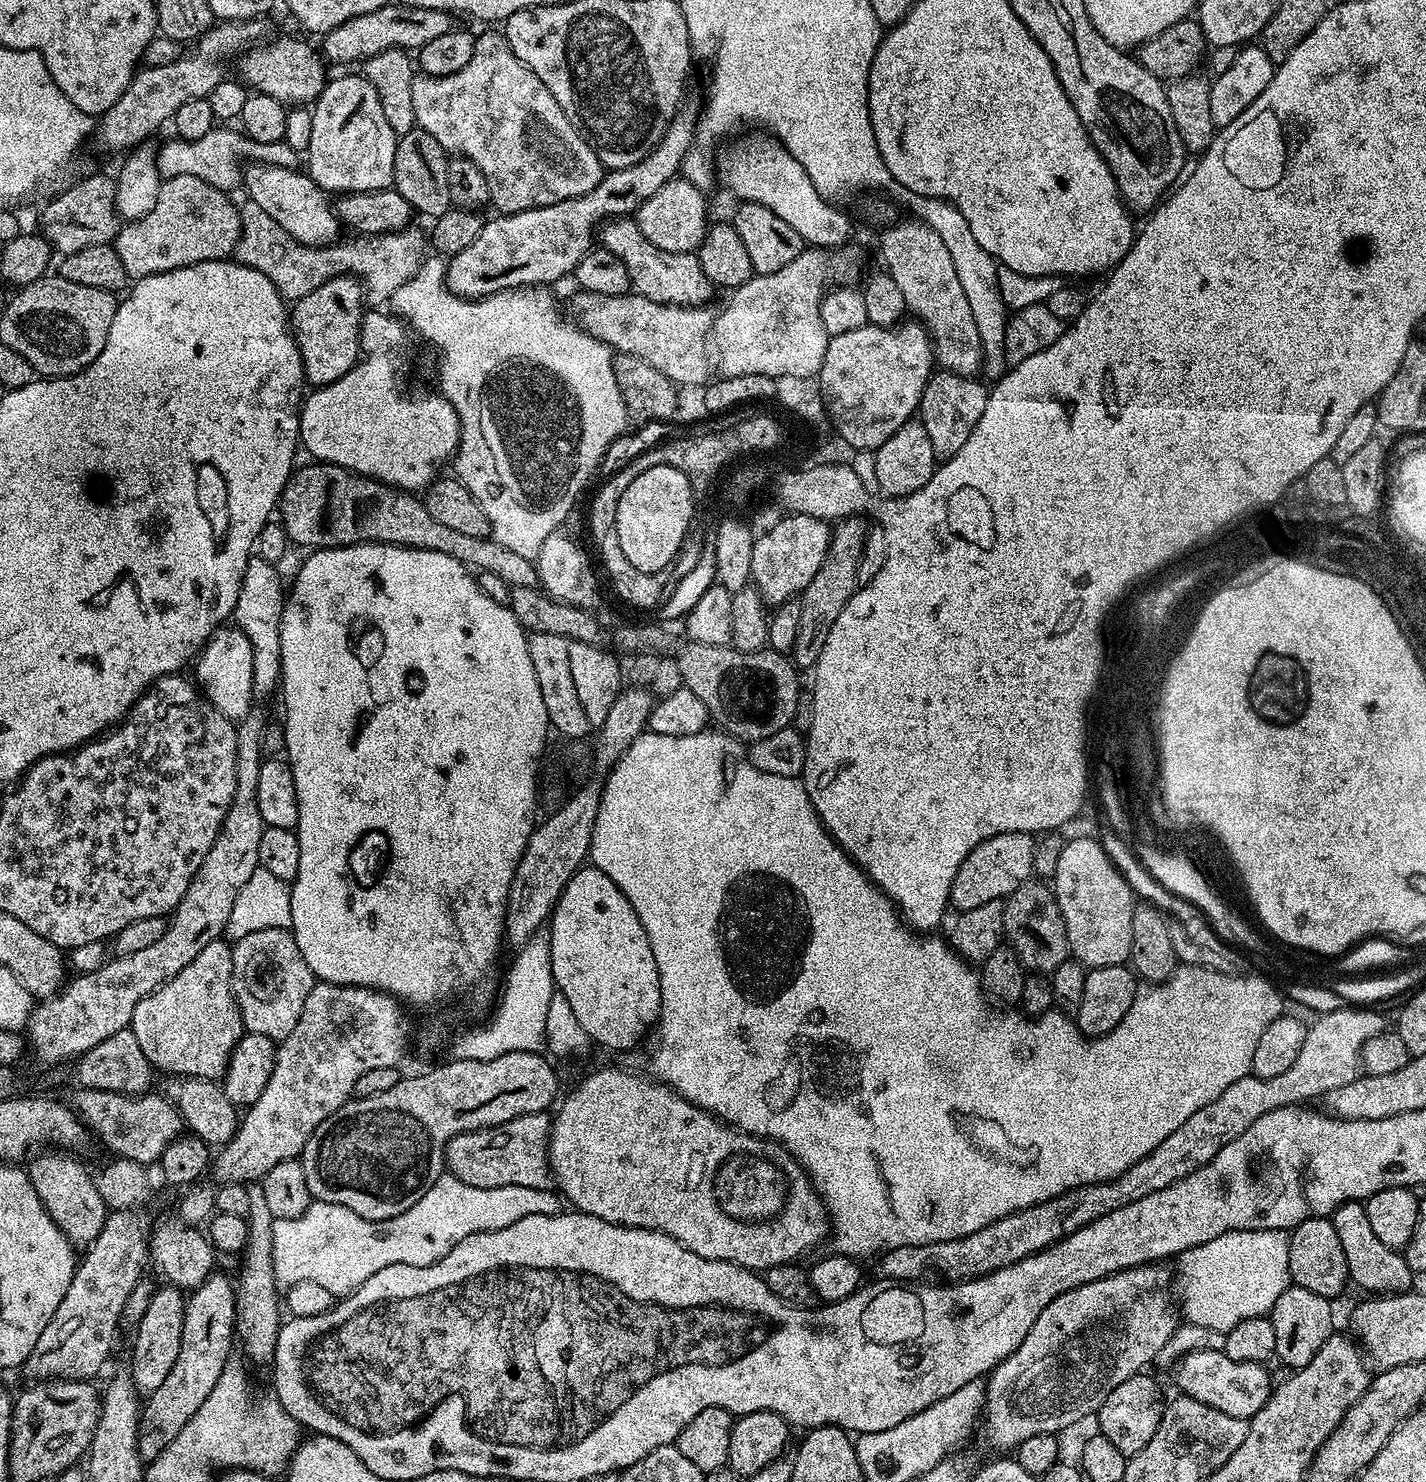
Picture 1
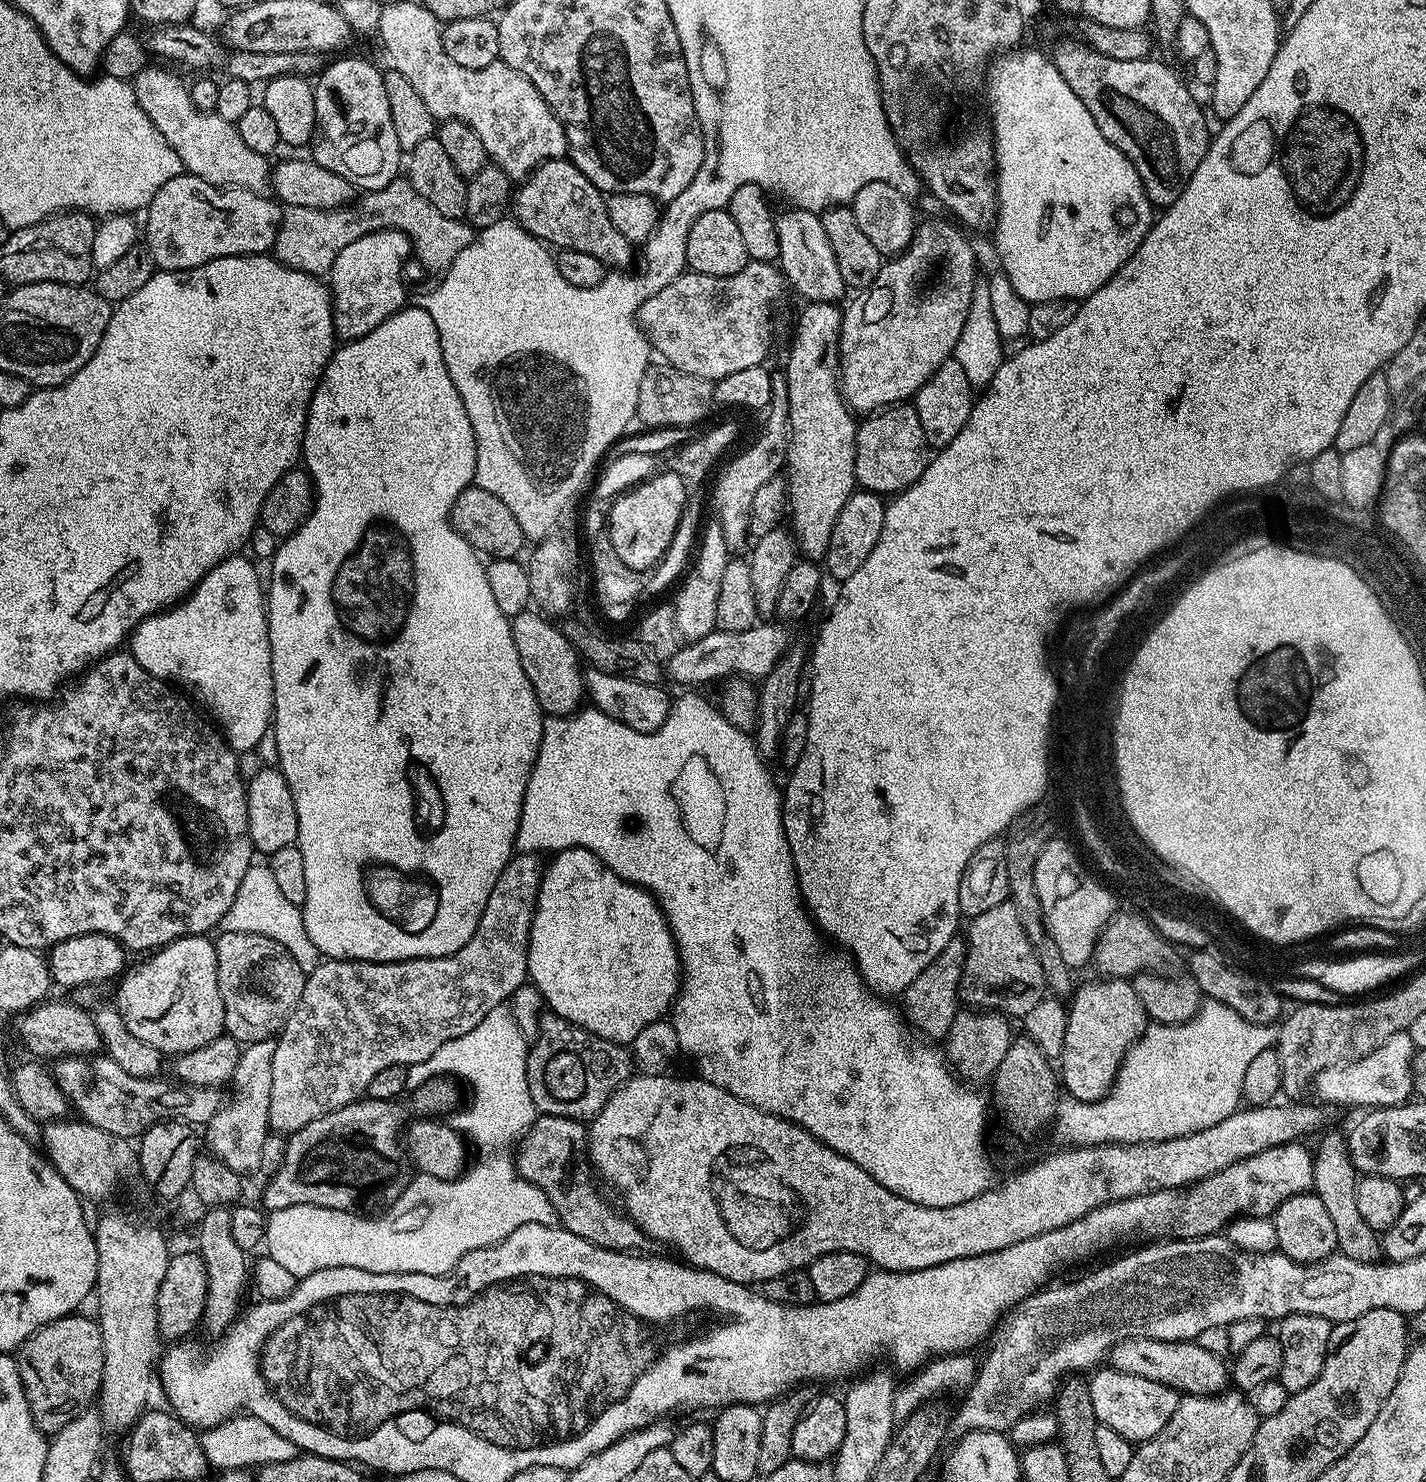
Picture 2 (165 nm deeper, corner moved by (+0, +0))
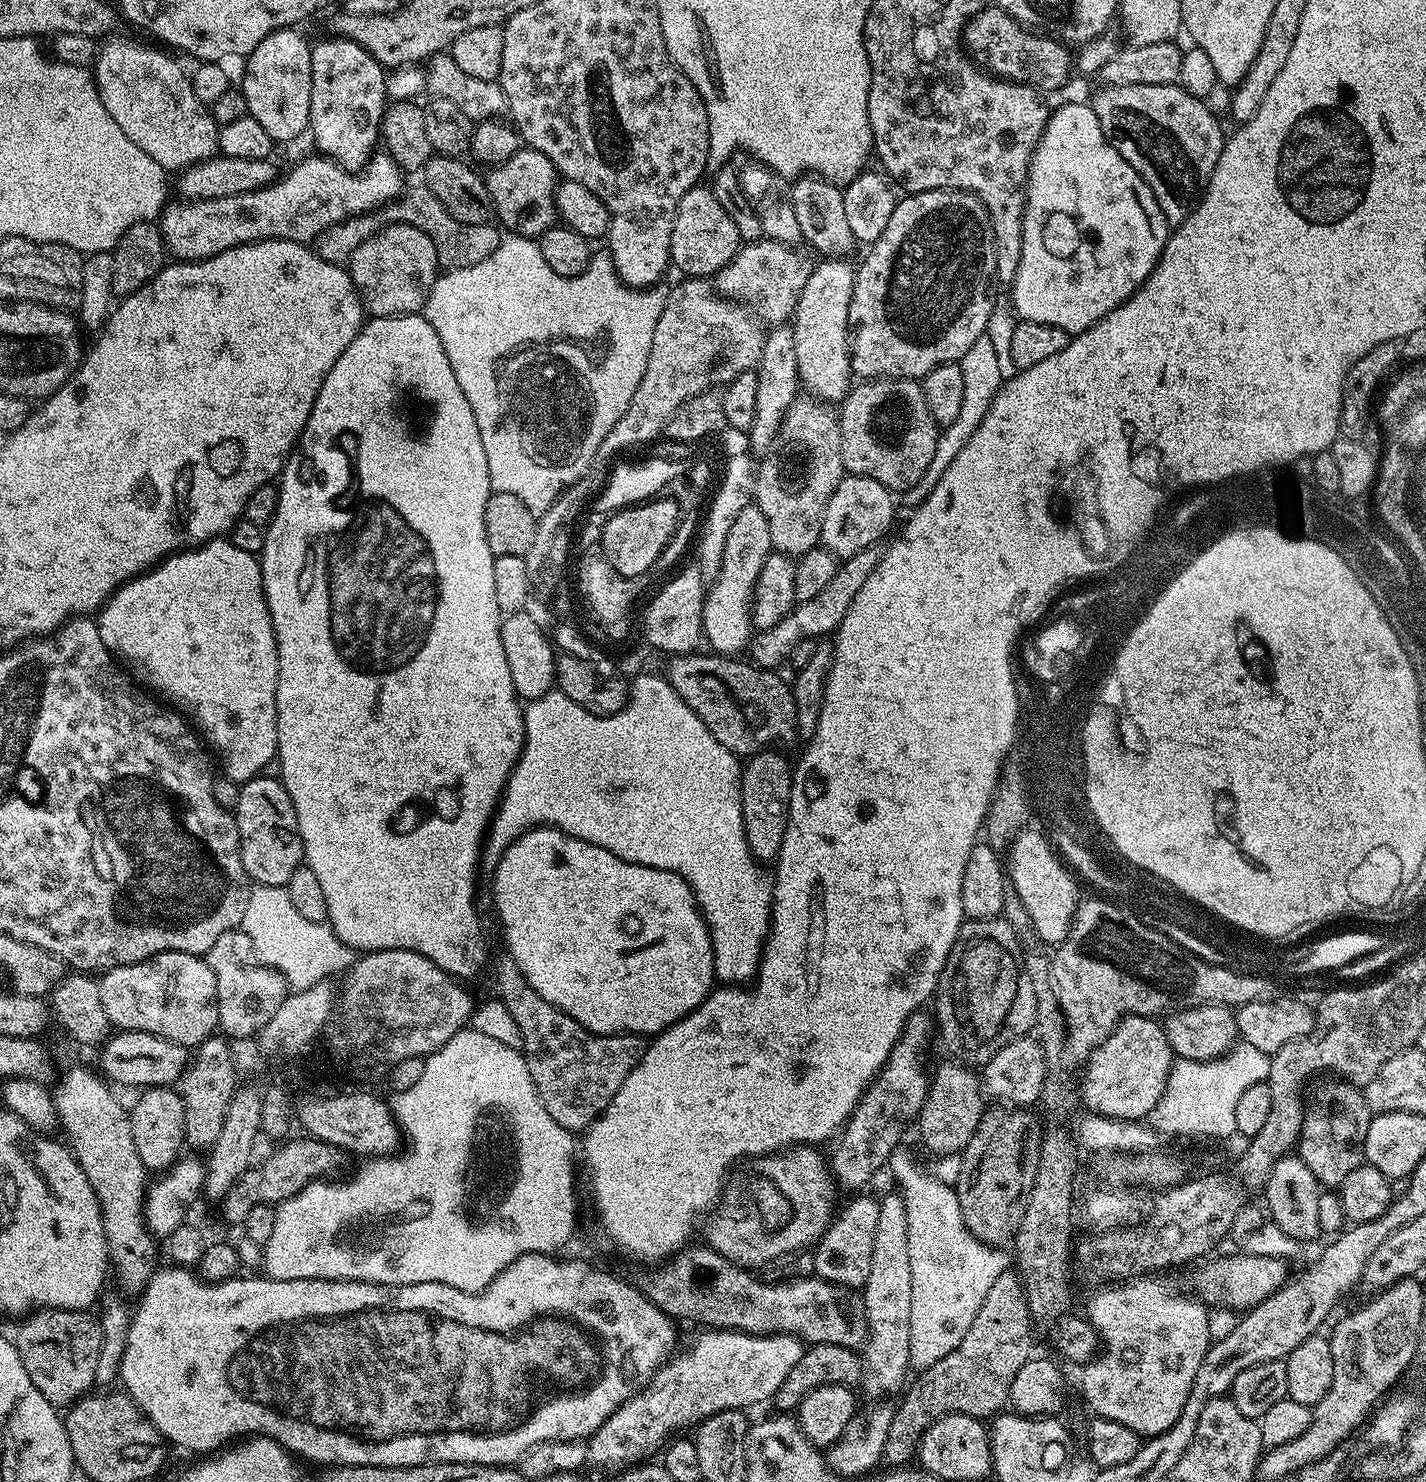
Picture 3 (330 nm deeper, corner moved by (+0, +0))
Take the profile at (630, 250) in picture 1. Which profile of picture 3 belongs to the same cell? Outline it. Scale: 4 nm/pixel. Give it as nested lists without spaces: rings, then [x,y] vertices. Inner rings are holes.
[[[521,146],[513,156],[506,158],[506,162],[487,169],[486,183],[495,219],[505,229],[508,227],[509,233],[539,238],[547,228],[557,223],[555,194],[558,173],[546,154]]]

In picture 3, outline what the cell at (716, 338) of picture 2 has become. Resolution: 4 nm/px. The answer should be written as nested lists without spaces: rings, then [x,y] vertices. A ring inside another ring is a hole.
[[[761,238],[745,243],[734,259],[716,272],[714,287],[717,292],[748,305],[765,325],[775,326],[792,318],[813,267],[813,261],[808,261],[791,243]]]

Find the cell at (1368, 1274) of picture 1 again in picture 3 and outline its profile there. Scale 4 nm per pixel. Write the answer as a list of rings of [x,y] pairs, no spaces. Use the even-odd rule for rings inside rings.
[[[1320,1078],[1311,1087],[1307,1089],[1306,1107],[1302,1112],[1304,1121],[1300,1126],[1298,1155],[1306,1166],[1310,1166],[1310,1174],[1314,1174],[1321,1186],[1336,1190],[1350,1170],[1365,1163],[1364,1132],[1368,1128],[1370,1109],[1363,1091],[1346,1080]]]

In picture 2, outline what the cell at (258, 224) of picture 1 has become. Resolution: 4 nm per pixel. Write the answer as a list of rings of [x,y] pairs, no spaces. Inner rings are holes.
[[[397,178],[391,180],[385,188],[379,188],[373,192],[364,192],[352,203],[345,204],[343,208],[314,210],[306,206],[285,207],[280,217],[280,229],[276,235],[274,256],[286,268],[298,270],[305,276],[320,278],[323,277],[323,272],[324,275],[331,273],[334,258],[338,258],[339,252],[345,246],[350,246],[350,242],[354,242],[371,232],[381,232],[387,228],[397,228],[398,231],[408,235],[414,256],[417,256],[421,266],[426,271],[433,272],[433,277],[436,278],[443,276],[445,272],[450,270],[450,266],[454,266],[454,258],[458,258],[458,254],[462,254],[462,250],[466,250],[466,246],[470,246],[470,242],[474,238],[474,229],[471,224],[463,219],[446,218],[446,214],[434,210],[434,206],[430,206],[430,202],[426,202],[426,198],[422,198],[422,194],[418,194],[418,190],[414,190],[414,186],[408,179]]]

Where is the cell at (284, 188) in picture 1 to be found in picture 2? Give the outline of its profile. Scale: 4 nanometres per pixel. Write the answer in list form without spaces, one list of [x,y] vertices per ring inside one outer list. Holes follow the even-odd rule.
[[[147,66],[135,76],[131,85],[136,91],[138,106],[142,106],[142,110],[146,110],[150,122],[154,122],[154,126],[158,126],[158,132],[162,134],[162,138],[166,138],[166,142],[170,142],[172,154],[182,162],[187,175],[202,178],[202,182],[210,182],[219,188],[241,188],[261,194],[269,191],[272,178],[269,157],[250,150],[250,146],[246,146],[246,142],[242,142],[242,134],[238,134],[236,125],[226,122],[226,118],[218,118],[216,112],[198,110],[198,106],[192,104],[188,93],[189,85],[183,84],[174,73],[167,72],[164,68]]]

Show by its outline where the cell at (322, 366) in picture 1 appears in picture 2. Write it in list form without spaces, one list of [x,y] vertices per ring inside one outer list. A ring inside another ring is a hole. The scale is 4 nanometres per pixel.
[[[397,228],[371,232],[350,242],[334,258],[330,273],[332,285],[332,326],[341,341],[357,340],[370,334],[386,318],[405,307],[404,300],[404,255],[412,252],[408,235]]]

